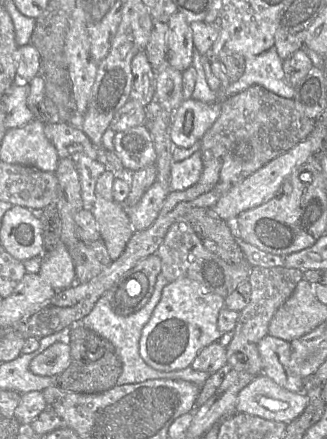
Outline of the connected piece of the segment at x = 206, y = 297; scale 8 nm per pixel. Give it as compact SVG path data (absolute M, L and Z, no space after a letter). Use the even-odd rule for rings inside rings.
M181 278L169 282L142 330L140 356L149 366L160 371L176 371L191 366L203 348L219 341L222 336L217 320L219 312L225 307L224 301L225 298L211 293L191 279Z

